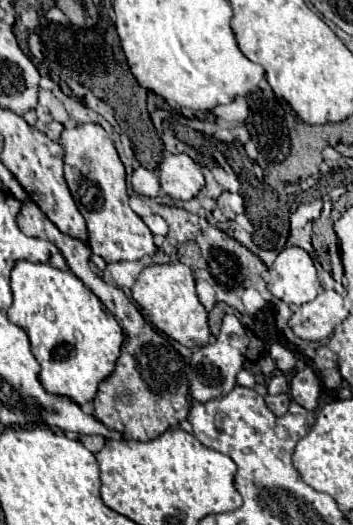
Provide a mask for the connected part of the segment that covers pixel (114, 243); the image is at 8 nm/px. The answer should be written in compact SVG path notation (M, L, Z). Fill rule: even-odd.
M100 124L66 128L60 134L60 144L64 148L64 178L80 214L86 220L92 254L102 256L106 262L140 260L148 254L156 254L158 248L154 246L152 232L128 206L124 164L120 162L106 130Z

